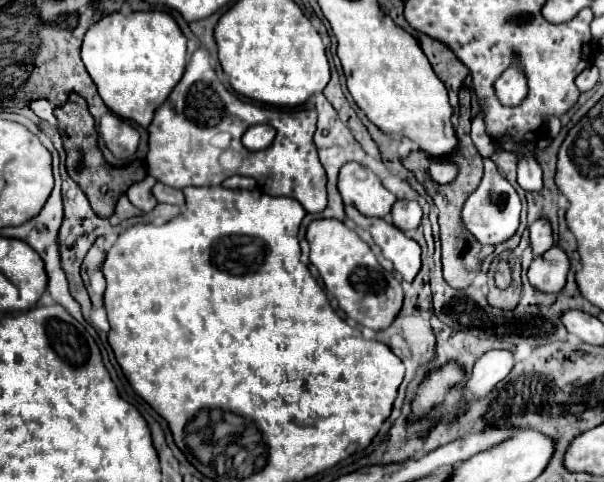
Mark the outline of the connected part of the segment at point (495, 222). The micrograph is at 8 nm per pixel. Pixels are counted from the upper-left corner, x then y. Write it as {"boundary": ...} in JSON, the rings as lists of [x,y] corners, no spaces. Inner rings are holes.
{"boundary":[[[483,158],[485,162],[485,176],[477,190],[467,198],[463,206],[463,224],[467,230],[483,244],[499,244],[507,238],[511,238],[519,226],[519,212],[521,212],[521,200],[515,188],[497,174],[497,166],[491,158]]]}

